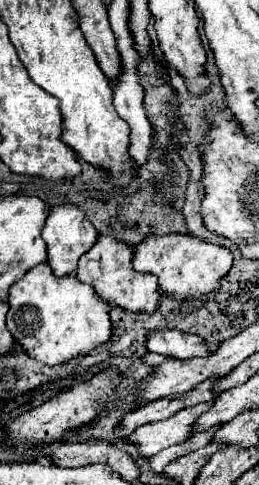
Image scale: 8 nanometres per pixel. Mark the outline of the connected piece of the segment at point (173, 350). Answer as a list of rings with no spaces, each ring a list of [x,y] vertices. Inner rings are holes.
[[[165,330],[165,332],[151,334],[147,338],[147,350],[161,356],[169,356],[169,358],[179,358],[179,360],[209,354],[203,338],[195,334],[179,332],[179,330]]]

